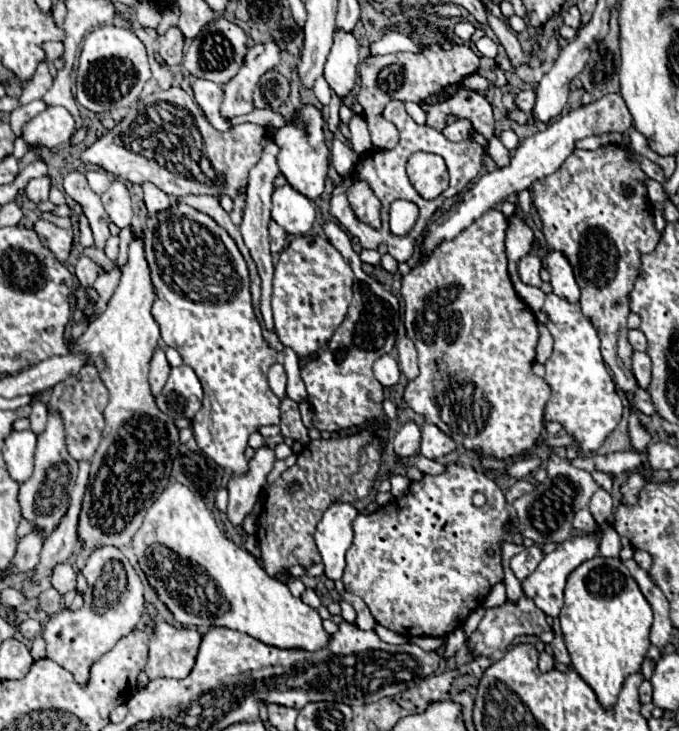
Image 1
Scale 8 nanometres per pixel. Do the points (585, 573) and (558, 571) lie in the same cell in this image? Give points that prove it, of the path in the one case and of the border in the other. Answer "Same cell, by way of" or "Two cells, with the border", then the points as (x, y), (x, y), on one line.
Two cells, with the border (558, 617), (564, 605), (564, 590), (568, 576), (580, 564), (599, 555)

